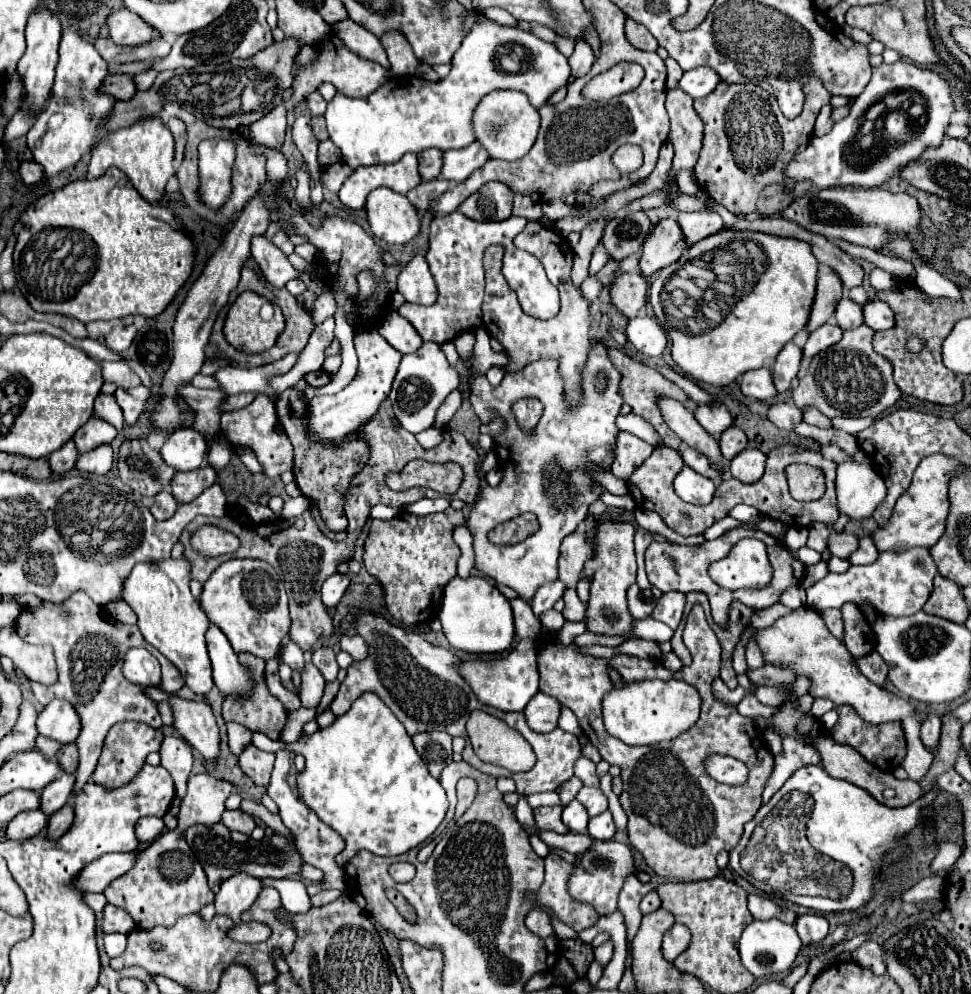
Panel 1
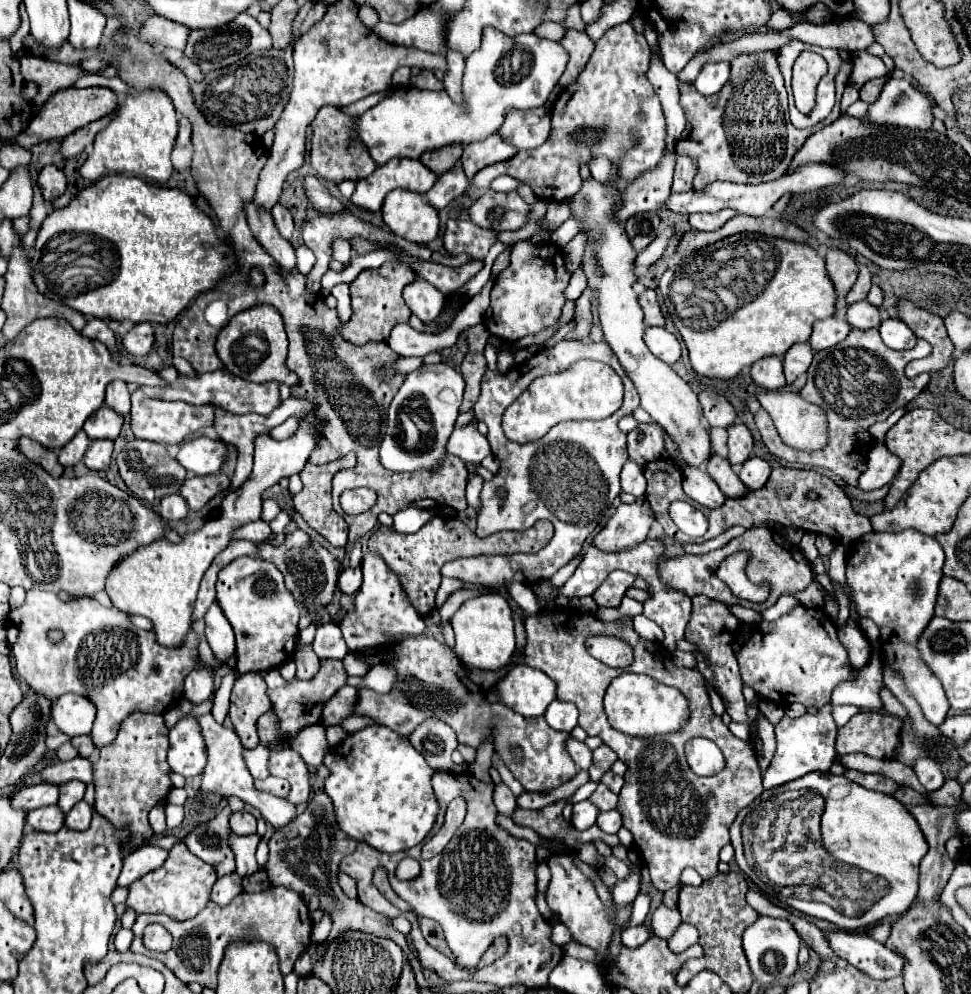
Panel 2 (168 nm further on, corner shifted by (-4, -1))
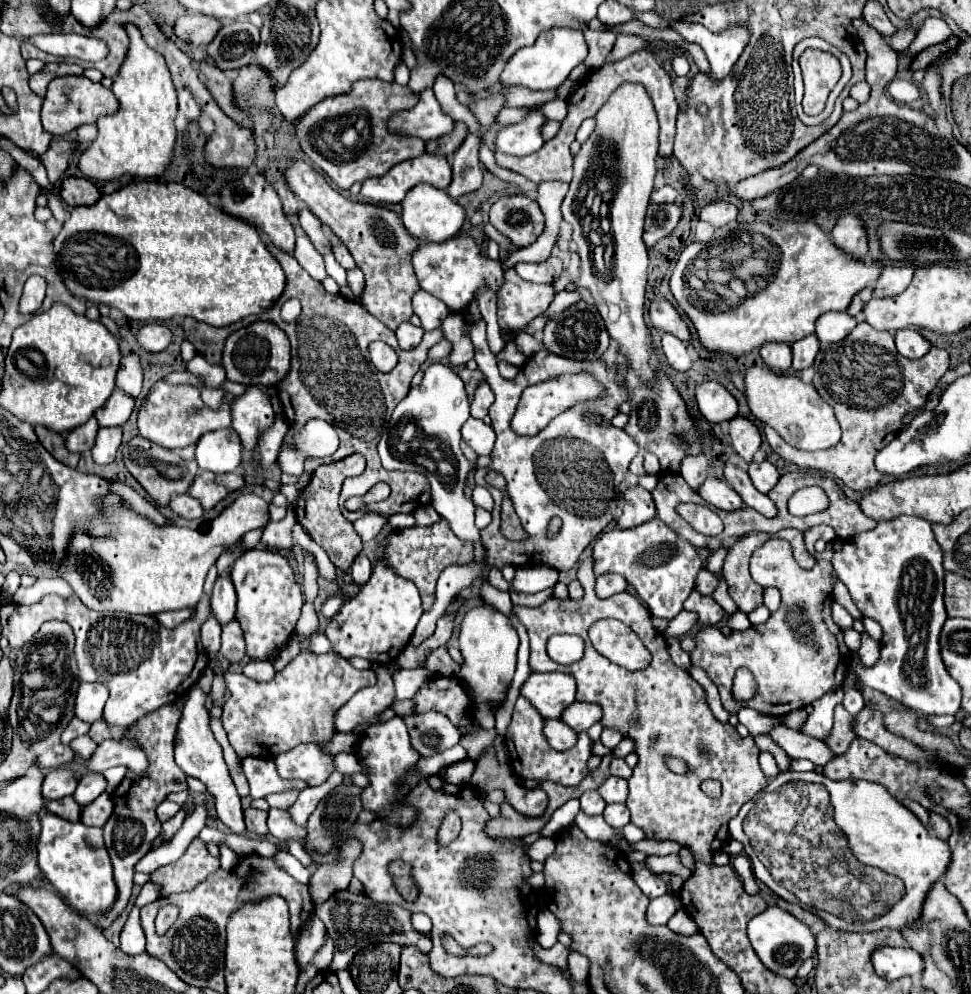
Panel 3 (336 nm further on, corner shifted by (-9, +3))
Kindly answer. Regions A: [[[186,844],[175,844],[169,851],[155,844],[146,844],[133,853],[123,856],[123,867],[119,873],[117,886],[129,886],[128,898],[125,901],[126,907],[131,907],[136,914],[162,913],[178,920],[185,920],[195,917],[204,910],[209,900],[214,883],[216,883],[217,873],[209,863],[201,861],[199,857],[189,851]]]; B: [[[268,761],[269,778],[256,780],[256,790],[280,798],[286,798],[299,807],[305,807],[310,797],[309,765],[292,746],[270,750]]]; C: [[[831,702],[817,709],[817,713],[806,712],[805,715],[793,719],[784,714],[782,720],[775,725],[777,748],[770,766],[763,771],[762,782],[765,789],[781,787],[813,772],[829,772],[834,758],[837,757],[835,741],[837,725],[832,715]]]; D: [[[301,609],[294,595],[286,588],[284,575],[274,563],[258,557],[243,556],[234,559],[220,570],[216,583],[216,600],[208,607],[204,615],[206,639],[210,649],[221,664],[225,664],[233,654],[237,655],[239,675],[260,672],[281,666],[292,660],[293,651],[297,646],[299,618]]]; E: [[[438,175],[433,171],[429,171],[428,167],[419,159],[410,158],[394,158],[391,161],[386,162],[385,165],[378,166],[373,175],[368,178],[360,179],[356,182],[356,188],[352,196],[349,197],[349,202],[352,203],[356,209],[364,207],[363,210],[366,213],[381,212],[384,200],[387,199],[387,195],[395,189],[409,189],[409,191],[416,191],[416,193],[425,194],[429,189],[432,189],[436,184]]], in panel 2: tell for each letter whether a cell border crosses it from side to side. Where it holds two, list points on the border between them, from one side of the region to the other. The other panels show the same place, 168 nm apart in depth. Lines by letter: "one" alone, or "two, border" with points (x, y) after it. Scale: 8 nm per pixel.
A: two, border (169, 851), (162, 866), (150, 870), (128, 885)
B: two, border (270, 776), (280, 777), (286, 781), (290, 788), (285, 797)
C: one
D: two, border (214, 600), (219, 604), (223, 615), (233, 631), (235, 653)
E: one

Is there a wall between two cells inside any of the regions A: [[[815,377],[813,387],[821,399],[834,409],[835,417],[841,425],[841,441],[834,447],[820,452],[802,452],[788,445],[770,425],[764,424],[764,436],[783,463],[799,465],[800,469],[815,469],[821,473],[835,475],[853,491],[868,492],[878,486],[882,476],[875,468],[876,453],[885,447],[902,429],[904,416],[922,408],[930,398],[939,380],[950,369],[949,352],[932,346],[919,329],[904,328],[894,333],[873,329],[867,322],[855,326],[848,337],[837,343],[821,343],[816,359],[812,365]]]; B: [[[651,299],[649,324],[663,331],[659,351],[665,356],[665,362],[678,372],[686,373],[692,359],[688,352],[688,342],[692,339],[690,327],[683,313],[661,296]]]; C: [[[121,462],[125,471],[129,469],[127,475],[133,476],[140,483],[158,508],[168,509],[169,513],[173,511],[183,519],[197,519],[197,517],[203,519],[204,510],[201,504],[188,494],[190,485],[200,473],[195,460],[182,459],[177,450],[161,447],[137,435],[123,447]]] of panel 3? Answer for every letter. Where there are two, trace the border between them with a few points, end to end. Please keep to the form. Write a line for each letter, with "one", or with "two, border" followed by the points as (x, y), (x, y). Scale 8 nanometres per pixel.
A: two, border (893, 333), (895, 347), (904, 356), (909, 358), (916, 358), (925, 354), (931, 345)
B: two, border (663, 332), (669, 332), (686, 343)
C: two, border (187, 493), (176, 494), (168, 503), (168, 508)

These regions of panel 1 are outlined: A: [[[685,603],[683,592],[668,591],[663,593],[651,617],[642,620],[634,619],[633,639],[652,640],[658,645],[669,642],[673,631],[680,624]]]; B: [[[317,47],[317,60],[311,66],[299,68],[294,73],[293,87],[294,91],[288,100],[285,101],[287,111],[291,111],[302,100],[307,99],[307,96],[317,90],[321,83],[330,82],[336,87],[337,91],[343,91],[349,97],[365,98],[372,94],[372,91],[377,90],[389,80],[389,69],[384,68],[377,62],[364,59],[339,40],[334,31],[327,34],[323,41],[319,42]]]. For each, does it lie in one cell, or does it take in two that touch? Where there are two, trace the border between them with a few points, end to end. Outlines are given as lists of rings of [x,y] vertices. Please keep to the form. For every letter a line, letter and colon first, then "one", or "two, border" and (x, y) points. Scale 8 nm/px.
A: two, border (650, 617), (663, 622), (672, 631)
B: one

